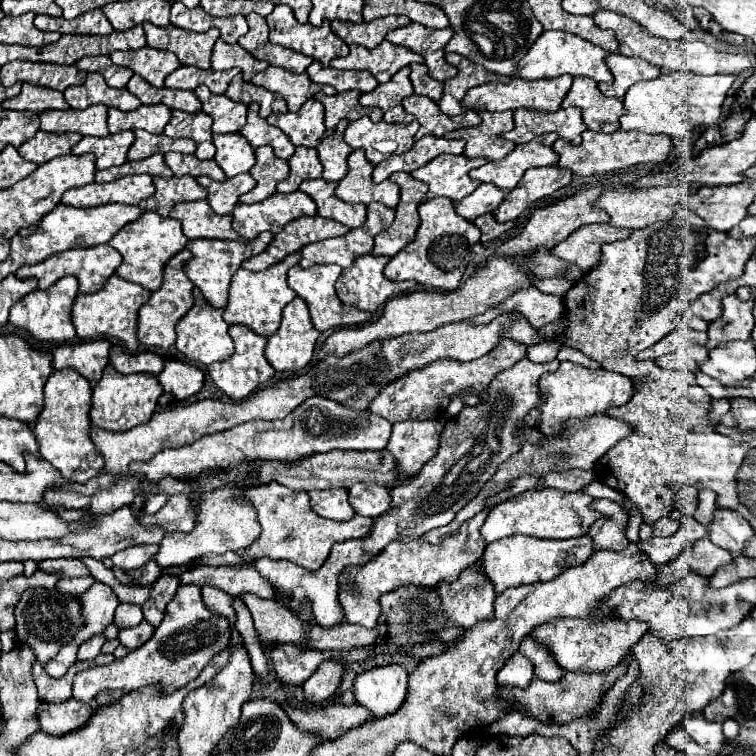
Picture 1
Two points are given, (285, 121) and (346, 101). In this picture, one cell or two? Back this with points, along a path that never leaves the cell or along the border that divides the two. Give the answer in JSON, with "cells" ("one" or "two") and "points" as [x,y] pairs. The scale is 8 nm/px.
{"cells":"two","points":[[314,98],[315,100],[321,102],[321,104],[323,104],[323,106],[325,107],[324,123],[330,131]]}

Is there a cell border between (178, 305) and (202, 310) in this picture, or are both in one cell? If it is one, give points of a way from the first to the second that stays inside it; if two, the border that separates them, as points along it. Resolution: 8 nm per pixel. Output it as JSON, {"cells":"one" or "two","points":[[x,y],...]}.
{"cells":"two","points":[[174,347],[177,341],[177,324],[193,307],[195,303],[193,292],[195,290]]}

